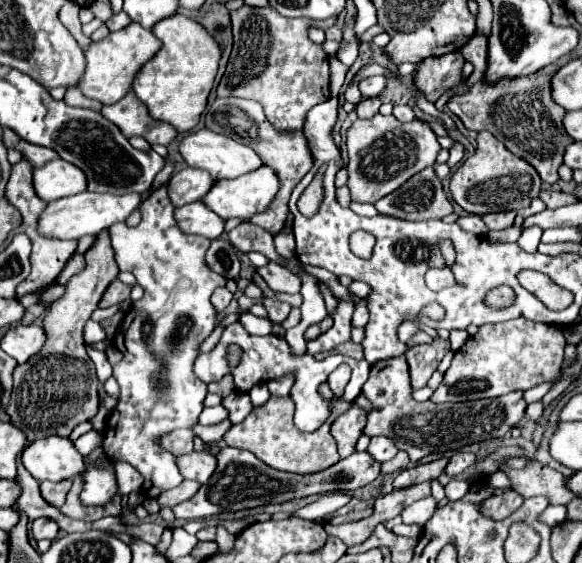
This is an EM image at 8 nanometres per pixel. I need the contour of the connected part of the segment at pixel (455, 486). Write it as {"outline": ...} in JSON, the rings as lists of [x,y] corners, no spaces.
{"outline":[[[453,477],[453,479],[445,485],[445,495],[447,495],[449,501],[461,499],[467,491],[469,491],[469,483],[465,483],[463,477]]]}

